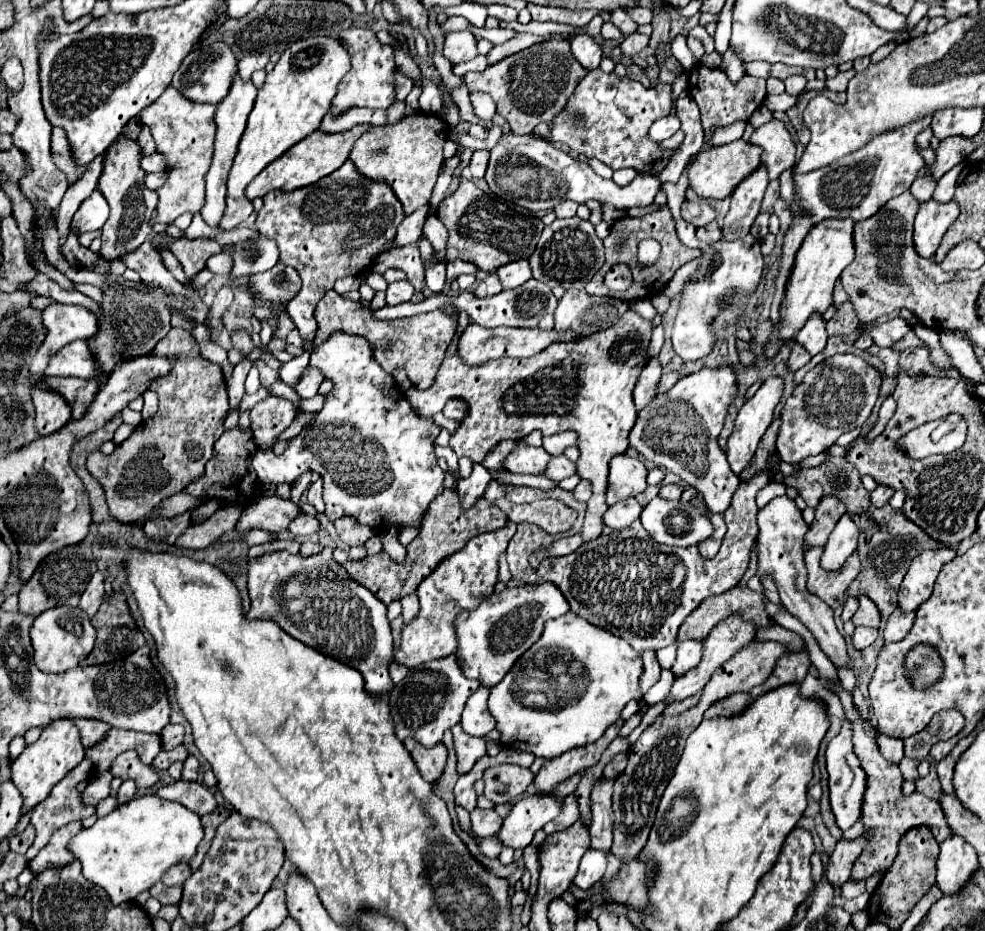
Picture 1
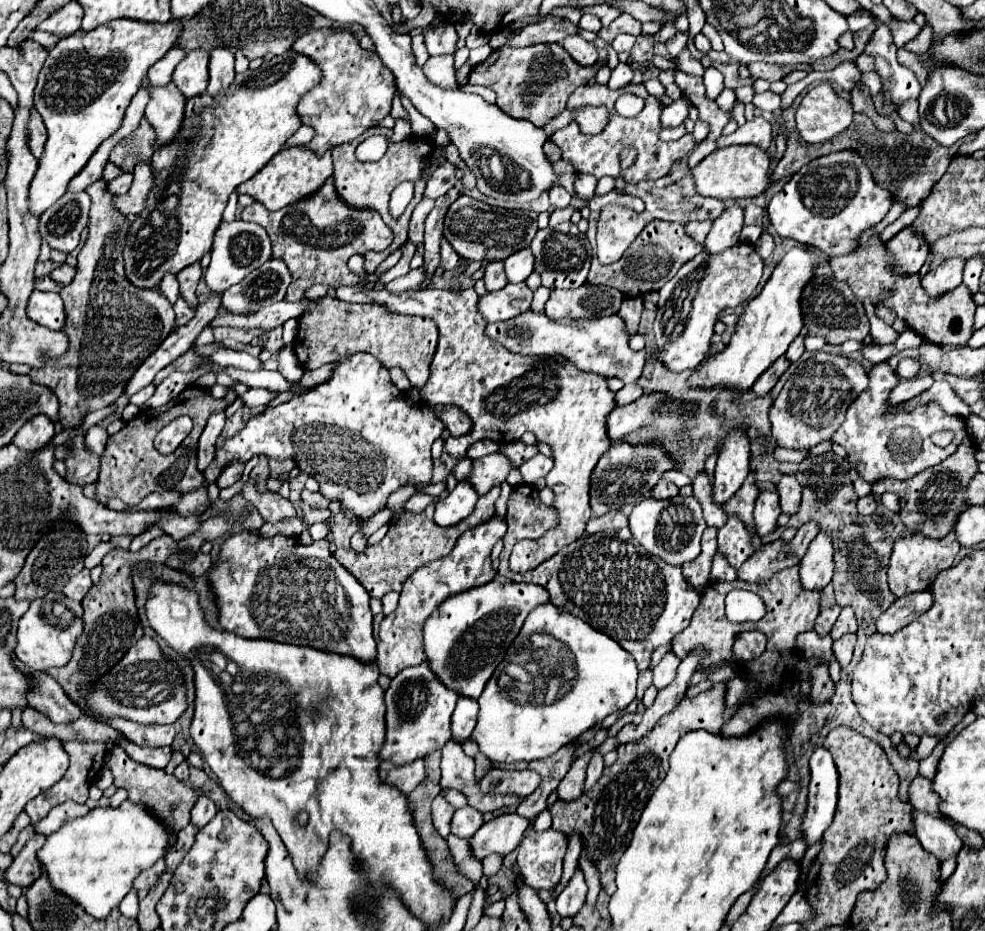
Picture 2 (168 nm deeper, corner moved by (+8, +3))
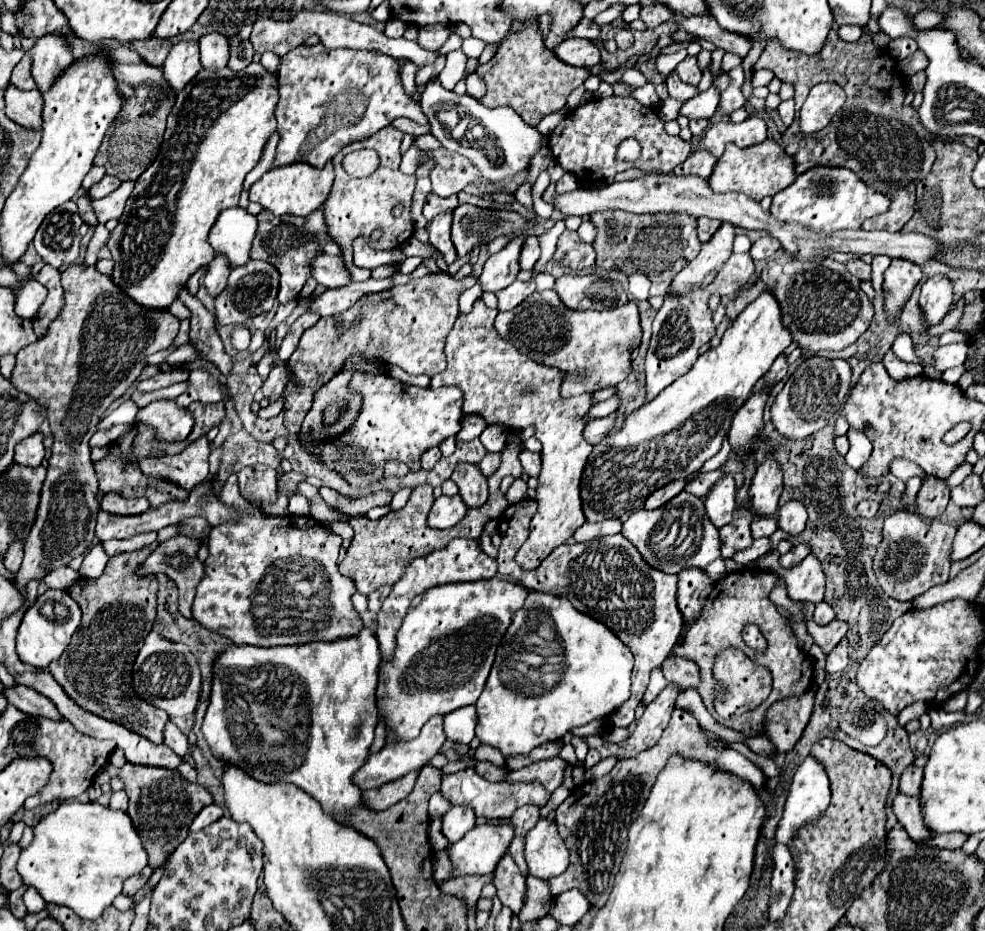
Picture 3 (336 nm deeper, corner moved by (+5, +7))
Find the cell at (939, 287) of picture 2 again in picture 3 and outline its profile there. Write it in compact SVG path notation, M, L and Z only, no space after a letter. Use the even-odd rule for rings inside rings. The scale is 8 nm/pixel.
M934 276L922 284L918 306L924 312L928 324L938 324L938 320L946 316L950 302L952 302L952 284L948 278Z

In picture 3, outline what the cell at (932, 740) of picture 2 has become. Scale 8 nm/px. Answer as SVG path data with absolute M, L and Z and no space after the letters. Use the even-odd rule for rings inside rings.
M930 708L928 715L931 719L931 727L934 730L942 730L957 723L964 722L965 710L958 712L946 712L942 708Z

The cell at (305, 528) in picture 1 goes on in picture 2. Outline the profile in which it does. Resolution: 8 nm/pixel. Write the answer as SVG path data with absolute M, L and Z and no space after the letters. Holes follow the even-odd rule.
M251 480L243 486L243 496L247 500L251 500L255 504L255 508L259 510L261 518L265 522L271 522L271 524L277 524L277 522L283 522L283 520L289 520L289 518L295 518L297 512L293 508L293 504L283 498L281 494L277 492L265 492L265 494L257 494L255 486L251 484Z

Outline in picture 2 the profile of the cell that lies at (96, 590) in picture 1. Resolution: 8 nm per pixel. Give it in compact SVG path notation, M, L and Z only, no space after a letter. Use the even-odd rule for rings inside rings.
M83 568L77 576L73 576L65 586L63 586L63 594L75 602L81 602L87 594L87 590L91 588L91 576L89 576L89 570Z

